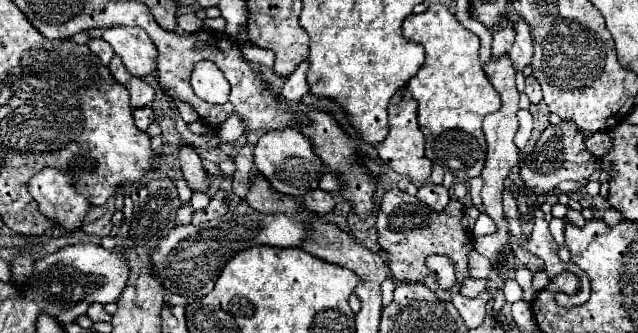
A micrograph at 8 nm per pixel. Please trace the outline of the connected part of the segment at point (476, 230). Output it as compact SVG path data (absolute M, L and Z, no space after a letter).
M481 213L479 215L479 219L477 219L477 223L475 223L475 227L473 227L473 235L477 237L477 235L489 235L489 233L493 233L495 231L495 223L485 215L485 213Z

